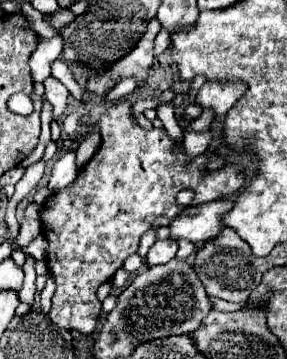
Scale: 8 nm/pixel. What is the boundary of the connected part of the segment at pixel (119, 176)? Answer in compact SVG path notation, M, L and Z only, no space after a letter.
M124 99L108 107L108 111L98 119L98 127L102 131L102 145L92 155L88 163L84 163L76 179L52 193L42 211L40 211L40 223L42 233L46 233L48 239L48 273L54 277L56 293L52 297L52 309L48 313L50 321L56 323L62 329L80 331L82 335L92 335L96 331L98 315L100 315L100 299L96 297L96 291L102 283L110 281L114 273L122 267L122 261L138 251L140 237L154 227L162 227L172 223L186 207L176 201L177 194L185 189L194 191L194 201L190 205L204 205L214 199L238 193L244 185L244 175L236 165L228 165L224 169L208 171L206 169L206 157L200 155L196 159L188 159L184 149L174 145L170 135L164 129L142 129L132 115L132 101Z

